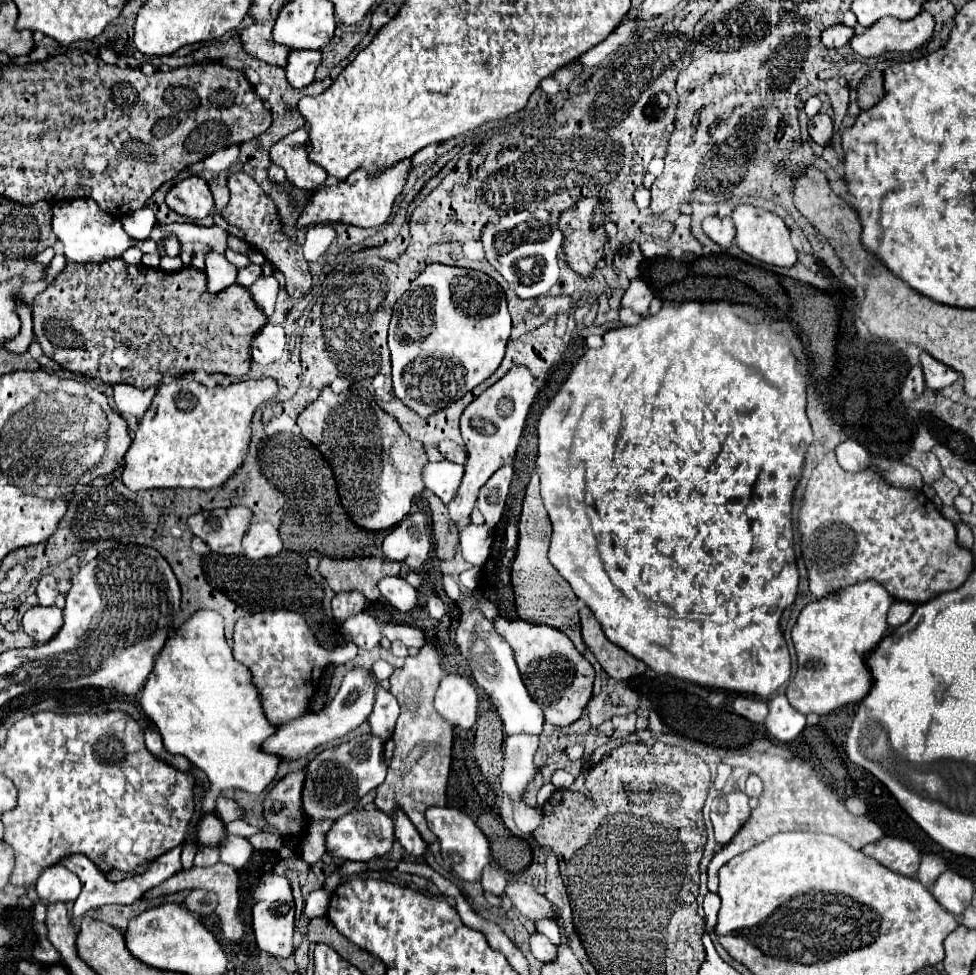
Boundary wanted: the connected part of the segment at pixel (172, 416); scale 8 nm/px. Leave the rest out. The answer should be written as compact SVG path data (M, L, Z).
M181 374L169 384L159 384L157 394L139 422L135 438L125 454L123 482L129 490L149 490L149 488L217 488L221 486L241 464L249 448L251 438L251 418L257 406L271 400L277 394L277 382L273 378L241 380L231 386L207 388L197 382L191 374Z

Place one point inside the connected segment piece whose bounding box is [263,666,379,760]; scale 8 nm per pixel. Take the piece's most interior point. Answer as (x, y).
(353, 703)

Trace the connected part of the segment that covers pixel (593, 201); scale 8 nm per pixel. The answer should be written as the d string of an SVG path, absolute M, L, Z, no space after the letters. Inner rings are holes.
M581 198L573 206L563 210L559 216L559 226L561 226L561 232L565 234L563 250L567 254L567 262L581 276L589 276L595 270L597 260L601 260L603 256L603 246L607 242L605 224L609 222L609 214L611 214L609 202L599 198Z

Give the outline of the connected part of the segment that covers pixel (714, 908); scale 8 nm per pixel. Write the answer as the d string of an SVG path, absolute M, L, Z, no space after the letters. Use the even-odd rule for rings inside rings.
M707 894L705 902L703 902L703 910L705 910L705 930L707 934L711 934L717 926L717 914L719 914L719 896L717 894Z

